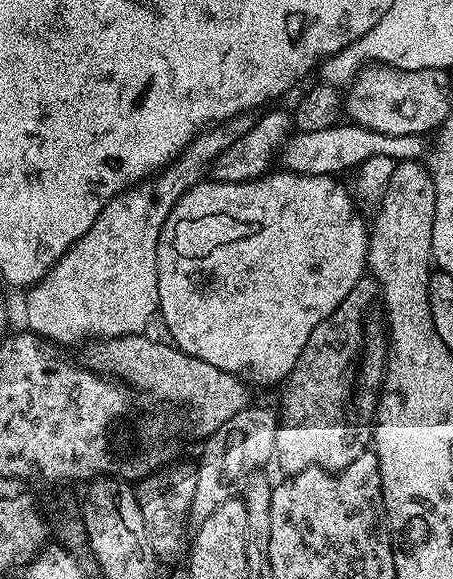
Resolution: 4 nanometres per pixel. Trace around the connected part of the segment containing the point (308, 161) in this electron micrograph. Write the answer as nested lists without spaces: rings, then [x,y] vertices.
[[[340,124],[321,128],[321,132],[295,132],[288,137],[281,151],[282,169],[292,174],[305,176],[339,176],[342,170],[354,171],[365,160],[385,156],[388,160],[419,162],[429,154],[428,135],[385,136],[385,132],[366,130],[364,126]]]

